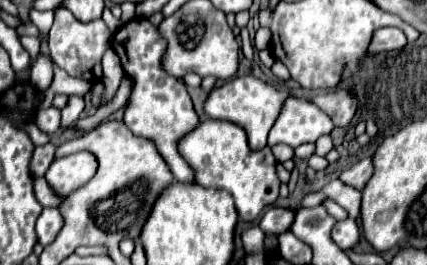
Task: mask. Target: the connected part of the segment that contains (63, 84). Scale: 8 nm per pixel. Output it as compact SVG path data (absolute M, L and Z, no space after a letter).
M55 69L53 85L47 91L41 93L41 105L39 105L39 109L49 107L51 101L53 101L53 95L57 95L57 93L63 93L63 95L81 95L83 97L89 91L89 87L91 87L91 83L81 81L81 79L73 79L67 73Z

